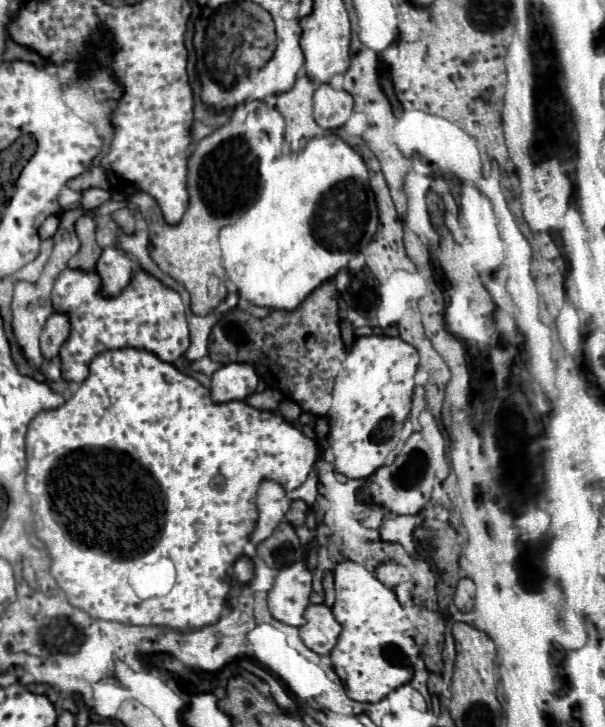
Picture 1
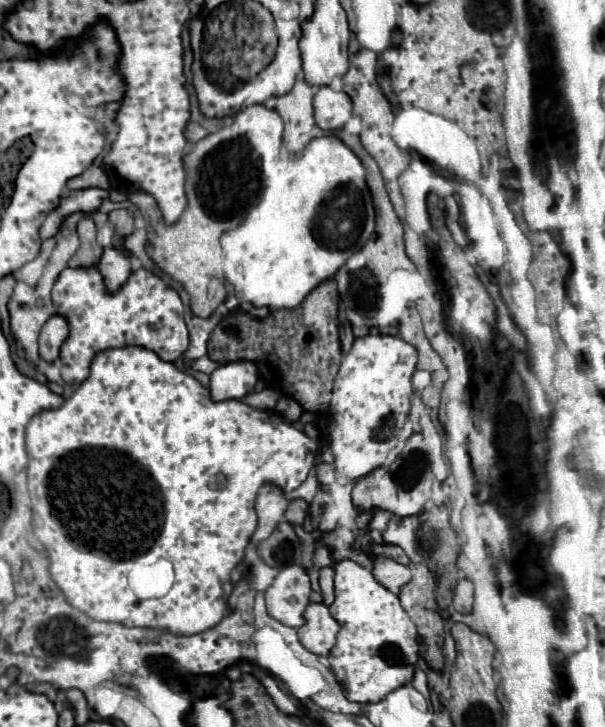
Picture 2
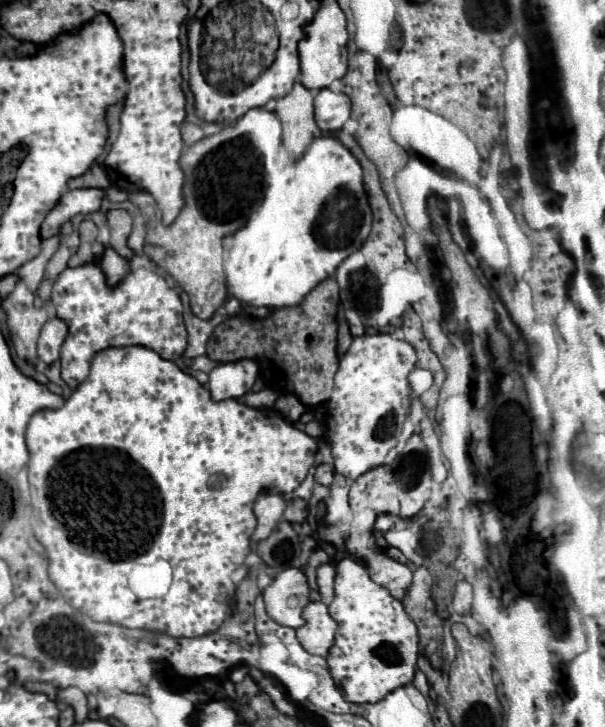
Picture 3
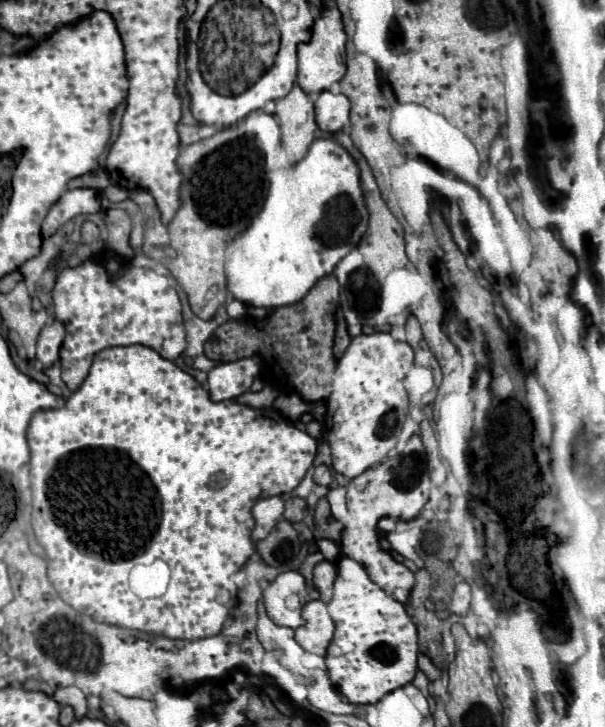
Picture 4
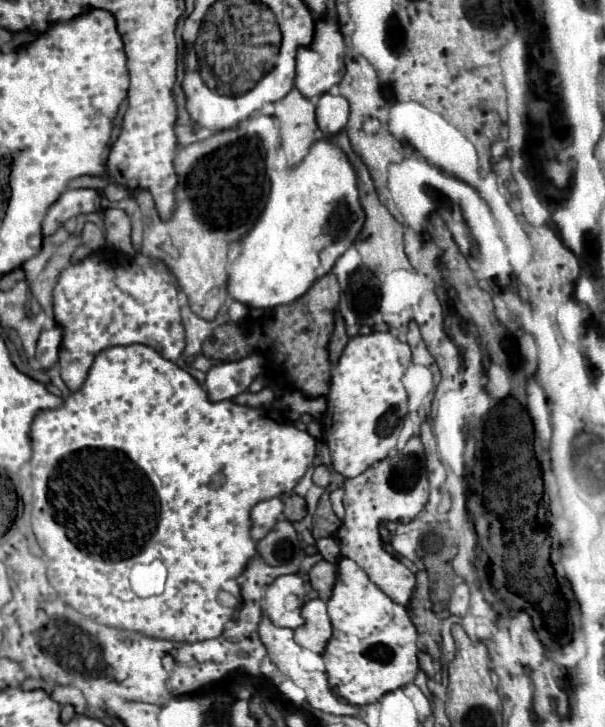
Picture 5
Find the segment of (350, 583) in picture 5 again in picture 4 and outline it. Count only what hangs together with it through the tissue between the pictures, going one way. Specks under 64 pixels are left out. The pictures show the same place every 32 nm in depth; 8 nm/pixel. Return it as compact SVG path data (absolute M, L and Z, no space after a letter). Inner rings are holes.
M344 556L336 568L334 596L328 604L328 614L336 624L334 640L326 654L328 674L348 702L374 704L388 692L412 682L418 658L416 626L406 614L404 604L374 584L362 564Z

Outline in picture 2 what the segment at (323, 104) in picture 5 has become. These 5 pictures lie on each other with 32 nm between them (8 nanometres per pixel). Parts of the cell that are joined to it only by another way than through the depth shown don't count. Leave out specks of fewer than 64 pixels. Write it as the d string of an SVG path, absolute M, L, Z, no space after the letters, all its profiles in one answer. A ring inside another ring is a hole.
M320 86L314 94L316 124L326 130L342 128L352 116L352 98L346 92L334 92L330 86Z

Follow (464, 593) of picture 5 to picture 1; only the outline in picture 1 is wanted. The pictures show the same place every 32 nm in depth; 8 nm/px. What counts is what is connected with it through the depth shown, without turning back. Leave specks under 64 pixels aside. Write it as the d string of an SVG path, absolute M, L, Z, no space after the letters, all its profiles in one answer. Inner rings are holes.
M462 578L458 582L458 588L456 588L454 604L458 606L458 610L468 612L474 606L474 598L476 598L476 586L474 586L474 582L470 578Z

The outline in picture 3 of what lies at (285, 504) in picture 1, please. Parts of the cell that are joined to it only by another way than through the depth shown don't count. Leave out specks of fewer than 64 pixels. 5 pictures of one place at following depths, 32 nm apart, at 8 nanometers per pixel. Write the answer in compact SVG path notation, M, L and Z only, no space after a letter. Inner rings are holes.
M262 490L256 504L254 504L254 514L258 518L258 526L252 534L252 542L266 540L270 532L276 528L276 524L282 520L282 514L286 510L286 500L282 494L272 494L268 490Z

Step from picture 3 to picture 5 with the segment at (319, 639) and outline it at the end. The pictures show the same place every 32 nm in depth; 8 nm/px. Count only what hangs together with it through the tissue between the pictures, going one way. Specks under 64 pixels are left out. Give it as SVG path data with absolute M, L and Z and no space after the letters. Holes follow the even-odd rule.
M320 598L308 600L302 608L302 618L306 620L306 624L294 630L294 640L302 648L324 654L324 648L332 638L332 622L326 614L326 602L322 602Z

